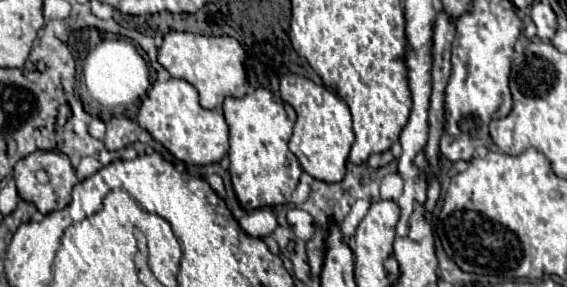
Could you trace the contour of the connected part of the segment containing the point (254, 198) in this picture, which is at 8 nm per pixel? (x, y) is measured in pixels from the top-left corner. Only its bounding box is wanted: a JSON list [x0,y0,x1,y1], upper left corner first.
[223,88,303,212]

